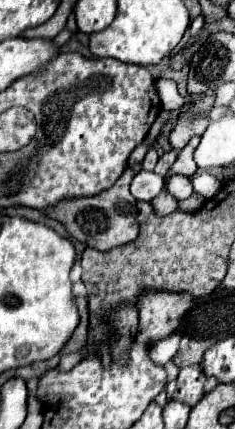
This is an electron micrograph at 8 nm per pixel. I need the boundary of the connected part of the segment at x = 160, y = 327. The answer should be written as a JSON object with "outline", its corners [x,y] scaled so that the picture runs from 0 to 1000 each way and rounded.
{"outline":[[[638,678],[596,692],[596,762],[587,762],[587,800],[647,809],[681,790],[732,781],[732,772],[766,758],[774,734],[826,711],[809,688],[723,688],[681,678]]]}

